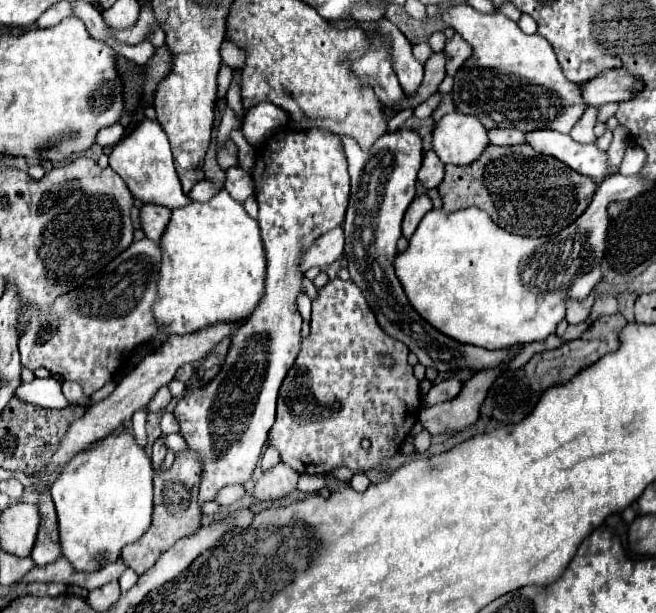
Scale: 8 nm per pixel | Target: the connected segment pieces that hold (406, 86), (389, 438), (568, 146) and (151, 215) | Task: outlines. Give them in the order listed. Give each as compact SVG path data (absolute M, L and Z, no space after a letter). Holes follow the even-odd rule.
M385 17L377 21L358 22L353 18L346 20L330 21L336 28L347 28L350 24L358 24L362 26L364 30L378 30L380 34L384 36L390 36L392 38L392 54L394 54L394 72L400 80L400 86L406 94L414 94L416 88L420 86L422 82L422 64L412 56L412 46L410 42L406 40L406 36Z
M334 278L318 290L318 298L312 300L310 328L310 336L302 340L302 350L282 382L278 414L268 436L268 444L274 446L280 452L280 460L298 474L324 476L340 466L350 468L354 474L364 474L400 450L406 434L410 434L420 416L418 380L414 378L412 366L406 362L408 348L404 342L390 338L378 326L374 312L352 280L344 282ZM380 356L390 356L394 364L384 366ZM364 438L370 440L368 450L360 446Z
M556 130L528 132L526 142L540 154L554 156L584 176L602 180L608 176L608 156L598 150L596 144L578 144L568 134L560 134Z
M144 204L140 208L140 224L146 234L146 238L158 242L166 230L166 224L170 220L170 210L166 206L158 204Z

